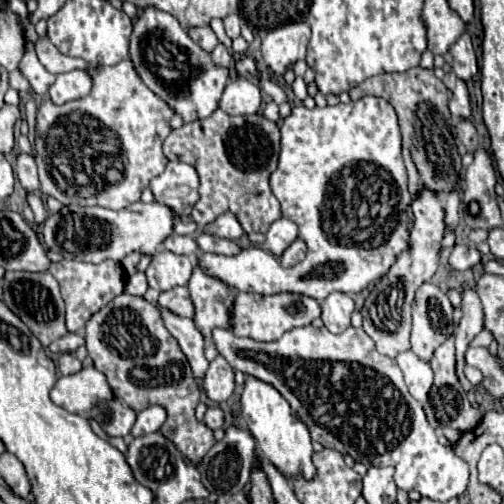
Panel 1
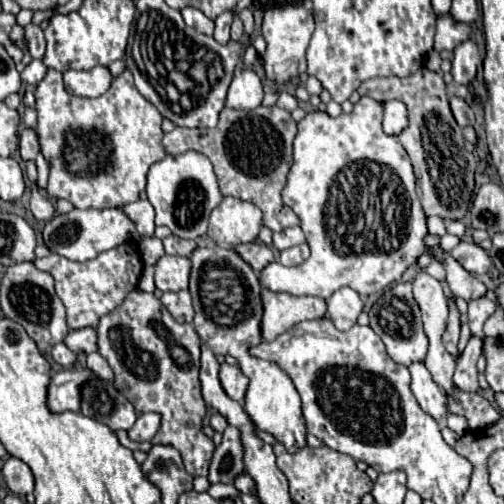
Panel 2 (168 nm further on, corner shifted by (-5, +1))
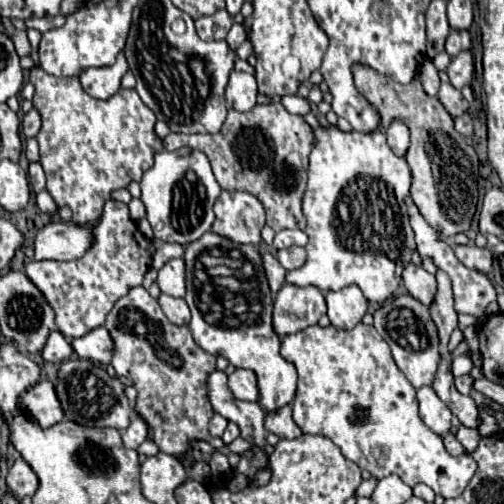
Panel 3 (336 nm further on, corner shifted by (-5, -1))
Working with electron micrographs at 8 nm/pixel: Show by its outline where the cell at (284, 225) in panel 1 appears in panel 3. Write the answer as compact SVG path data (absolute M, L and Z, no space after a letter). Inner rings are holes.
M283 229L275 235L273 247L275 249L289 249L293 245L307 245L307 235L301 229Z

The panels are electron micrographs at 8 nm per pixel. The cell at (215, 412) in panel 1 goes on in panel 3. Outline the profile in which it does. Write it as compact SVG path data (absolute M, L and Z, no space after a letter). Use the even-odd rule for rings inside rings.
M213 415L211 423L209 423L209 431L211 431L211 435L213 435L213 437L221 437L223 431L225 431L225 427L227 427L227 419L221 417L221 415Z

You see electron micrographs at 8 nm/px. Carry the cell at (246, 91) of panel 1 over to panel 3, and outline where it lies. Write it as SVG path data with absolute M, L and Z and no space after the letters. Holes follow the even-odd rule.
M233 71L229 77L229 85L225 89L227 105L235 111L247 111L257 105L257 83L255 75L245 71Z

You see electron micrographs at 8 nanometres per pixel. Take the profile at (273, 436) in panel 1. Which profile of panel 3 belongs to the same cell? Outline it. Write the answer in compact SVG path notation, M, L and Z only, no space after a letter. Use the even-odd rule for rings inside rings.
M207 231L201 239L197 239L197 241L193 241L193 243L187 245L187 249L185 249L185 265L187 265L187 295L185 295L185 301L187 301L187 305L189 305L189 309L191 309L191 315L193 315L193 319L191 319L191 323L189 323L189 329L191 329L191 333L193 333L195 343L197 343L201 349L205 349L207 353L225 357L225 359L227 359L231 365L235 365L235 367L255 371L257 383L259 383L259 405L261 405L267 413L275 413L275 411L279 411L281 407L291 405L293 399L295 399L295 393L297 393L297 371L295 371L295 365L293 365L293 363L289 363L287 359L283 359L283 357L279 355L279 337L277 337L277 333L271 329L273 301L271 301L269 285L267 285L267 279L265 279L265 273L263 273L263 265L261 265L261 259L259 259L259 249L257 249L255 245L235 245L235 243L229 241L229 239L219 237L219 235L213 233L213 231Z

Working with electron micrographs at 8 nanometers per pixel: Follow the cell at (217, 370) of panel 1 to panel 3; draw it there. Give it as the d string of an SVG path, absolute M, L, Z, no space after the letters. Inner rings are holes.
M235 369L229 375L229 389L235 395L235 399L241 399L241 401L257 401L259 397L255 373L249 369Z

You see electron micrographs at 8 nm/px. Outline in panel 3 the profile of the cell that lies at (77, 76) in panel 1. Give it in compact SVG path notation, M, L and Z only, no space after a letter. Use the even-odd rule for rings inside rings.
M121 53L115 65L87 69L87 73L81 73L79 81L91 97L107 99L119 91L121 77L125 75L125 71L127 71L127 61L125 61L125 55Z

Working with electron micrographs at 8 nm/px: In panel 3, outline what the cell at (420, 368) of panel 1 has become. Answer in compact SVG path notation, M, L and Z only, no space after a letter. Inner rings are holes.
M431 387L417 389L419 399L419 417L427 427L431 427L437 435L447 435L451 429L451 411L449 407L435 395Z

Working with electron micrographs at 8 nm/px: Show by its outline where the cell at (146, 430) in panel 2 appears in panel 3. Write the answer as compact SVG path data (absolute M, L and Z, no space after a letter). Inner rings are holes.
M133 417L129 429L123 433L123 443L129 449L137 449L149 435L149 423L143 417Z

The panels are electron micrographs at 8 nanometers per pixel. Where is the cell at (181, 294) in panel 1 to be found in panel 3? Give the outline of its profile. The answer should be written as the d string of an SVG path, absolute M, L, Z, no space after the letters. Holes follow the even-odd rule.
M161 293L159 305L161 305L163 313L167 315L167 319L169 319L171 323L175 323L175 325L189 325L189 321L191 321L191 311L189 311L185 299L179 299L179 297L171 297L171 295Z

